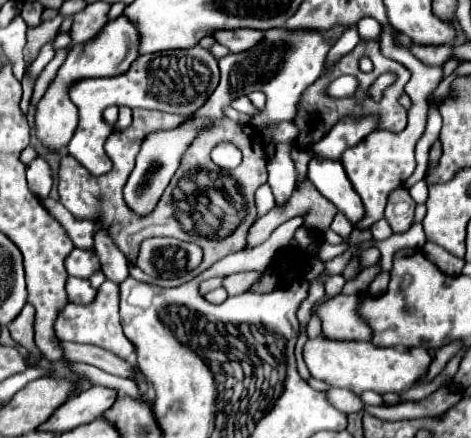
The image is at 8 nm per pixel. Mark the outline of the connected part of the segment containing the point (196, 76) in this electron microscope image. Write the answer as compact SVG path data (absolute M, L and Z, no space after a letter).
M203 47L191 49L173 49L173 51L159 51L149 55L139 55L127 73L117 77L93 77L93 79L79 79L69 85L69 99L79 111L79 125L75 135L69 143L69 153L91 173L101 175L111 169L111 161L105 155L104 145L112 133L112 126L104 122L103 112L109 105L115 107L131 107L131 109L157 109L165 113L179 113L189 115L195 113L209 95L215 91L219 83L219 67L217 59Z

